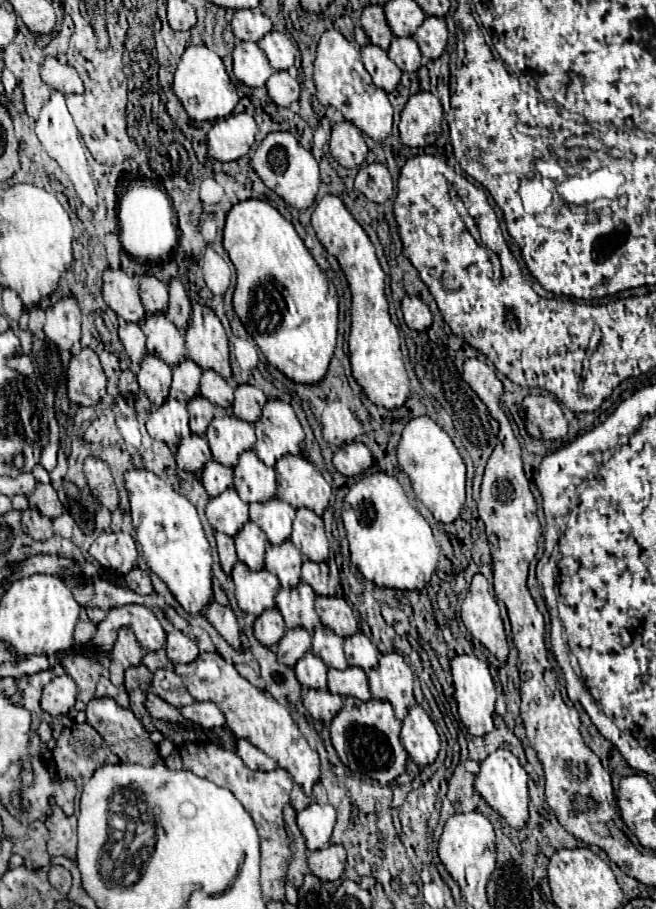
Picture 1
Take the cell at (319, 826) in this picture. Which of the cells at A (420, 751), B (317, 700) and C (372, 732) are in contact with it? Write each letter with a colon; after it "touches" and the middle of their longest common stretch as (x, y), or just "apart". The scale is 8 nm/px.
A: apart
B: apart
C: apart

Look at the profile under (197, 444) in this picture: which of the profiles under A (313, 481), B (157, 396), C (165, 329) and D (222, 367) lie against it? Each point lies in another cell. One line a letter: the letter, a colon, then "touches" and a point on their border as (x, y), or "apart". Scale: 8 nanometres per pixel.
A: apart
B: apart
C: apart
D: apart

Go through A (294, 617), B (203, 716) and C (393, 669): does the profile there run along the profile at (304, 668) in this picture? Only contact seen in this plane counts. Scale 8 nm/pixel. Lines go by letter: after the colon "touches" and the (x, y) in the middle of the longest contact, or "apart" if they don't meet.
A: apart
B: apart
C: apart

